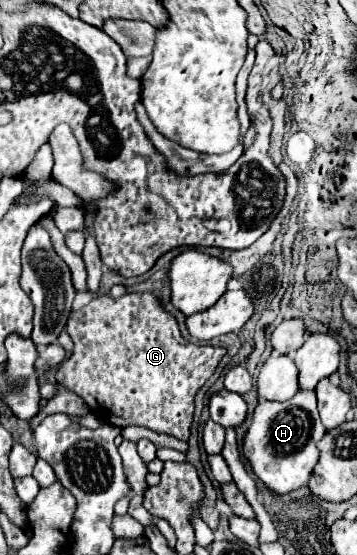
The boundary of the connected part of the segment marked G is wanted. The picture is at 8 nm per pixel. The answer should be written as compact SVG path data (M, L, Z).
M133 292L117 300L111 296L95 296L85 308L71 312L65 330L73 338L75 348L73 354L59 366L55 378L67 390L81 396L95 416L119 428L145 426L157 434L189 440L195 394L217 370L227 352L225 348L187 342L181 336L177 320L163 308L161 300L153 292Z

